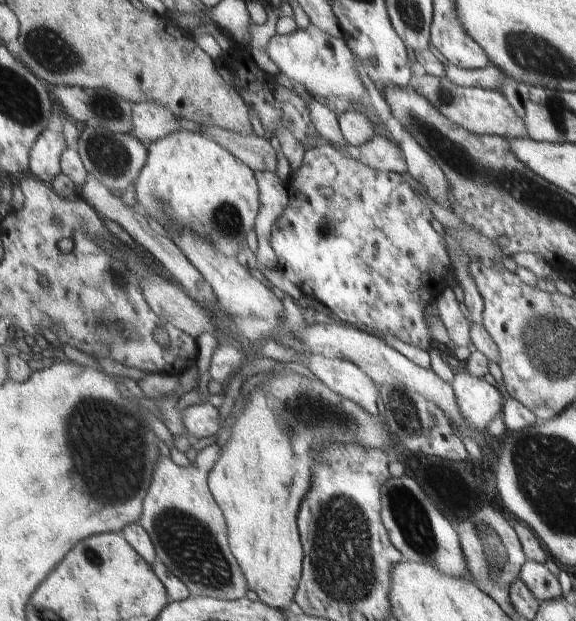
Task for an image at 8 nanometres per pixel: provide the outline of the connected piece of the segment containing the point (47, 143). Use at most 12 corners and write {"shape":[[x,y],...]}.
{"shape":[[46,129],[33,146],[29,173],[52,184],[68,146]]}

